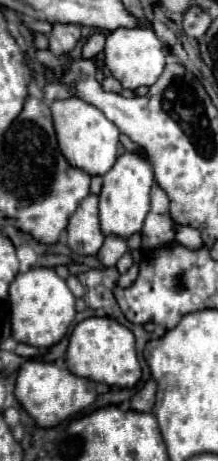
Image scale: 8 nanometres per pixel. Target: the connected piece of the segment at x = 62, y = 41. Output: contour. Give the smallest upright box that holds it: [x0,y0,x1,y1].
[49,24,81,56]

